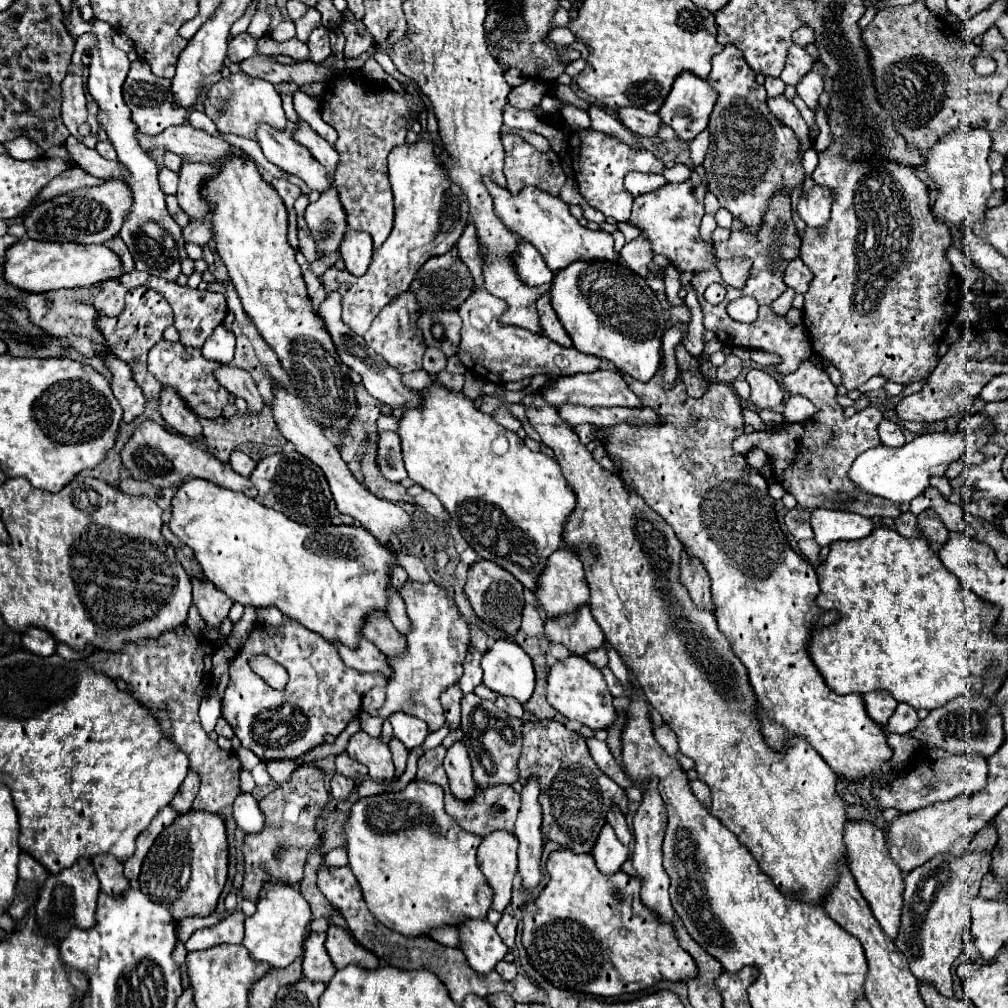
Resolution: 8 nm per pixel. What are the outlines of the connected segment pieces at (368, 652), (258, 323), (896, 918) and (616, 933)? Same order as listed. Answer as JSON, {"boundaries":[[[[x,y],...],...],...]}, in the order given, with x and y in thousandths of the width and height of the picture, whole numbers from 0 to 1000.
{"boundaries":[[[[357,631],[357,639],[353,643],[341,643],[341,639],[333,639],[333,643],[343,661],[353,663],[357,667],[379,667],[387,671],[383,651],[361,631]]],[[[230,155],[226,163],[212,163],[216,173],[202,179],[200,196],[208,204],[214,248],[226,266],[244,312],[276,351],[280,365],[288,371],[296,393],[306,401],[312,419],[339,429],[353,409],[351,381],[345,363],[337,357],[331,339],[310,306],[304,292],[300,268],[286,242],[286,210],[270,183],[256,171],[254,161]]],[[[841,813],[837,819],[837,837],[839,837],[839,851],[849,877],[865,901],[865,907],[873,915],[875,923],[887,933],[893,921],[893,903],[895,903],[895,885],[897,873],[893,869],[891,859],[883,851],[879,843],[879,833],[875,823],[861,815],[861,813]]],[[[552,843],[546,847],[542,863],[546,875],[532,893],[520,897],[520,925],[518,938],[526,950],[526,956],[552,980],[589,986],[589,988],[615,988],[649,978],[655,972],[681,972],[690,968],[690,956],[687,948],[673,937],[667,919],[657,917],[635,895],[635,873],[619,865],[597,867],[585,847],[571,847],[563,843]]]]}

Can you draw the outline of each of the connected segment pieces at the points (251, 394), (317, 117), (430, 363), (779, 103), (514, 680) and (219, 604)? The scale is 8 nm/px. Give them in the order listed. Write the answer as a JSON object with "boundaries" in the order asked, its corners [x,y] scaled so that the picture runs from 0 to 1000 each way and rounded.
{"boundaries":[[[[222,361],[212,369],[212,373],[228,391],[244,395],[248,409],[256,409],[262,403],[254,379],[242,365],[236,365],[232,361]]],[[[295,89],[291,95],[292,107],[296,111],[296,115],[308,123],[310,129],[313,129],[321,139],[325,139],[327,143],[333,141],[335,133],[327,127],[327,123],[323,123],[319,119],[318,115],[318,105],[315,101],[312,101],[309,96],[305,95],[303,92]]],[[[423,345],[423,351],[421,351],[421,367],[425,371],[435,371],[435,369],[442,367],[442,359],[444,359],[444,355],[440,353],[440,349],[437,349],[433,345]]],[[[774,93],[774,95],[764,95],[764,97],[762,97],[762,107],[764,107],[764,111],[766,111],[774,121],[778,121],[780,125],[784,125],[784,127],[790,131],[790,135],[794,137],[794,149],[800,149],[800,147],[804,145],[804,139],[802,139],[802,123],[800,123],[798,117],[794,115],[792,107],[790,107],[778,93]]],[[[500,633],[494,635],[484,647],[478,651],[478,665],[480,665],[480,679],[498,690],[508,690],[516,698],[522,698],[530,687],[530,663],[526,651],[508,635]]],[[[190,573],[190,581],[192,581],[190,593],[198,611],[204,615],[204,621],[208,625],[216,627],[220,621],[220,615],[226,613],[226,607],[232,597],[206,575],[200,577],[196,573]]]]}

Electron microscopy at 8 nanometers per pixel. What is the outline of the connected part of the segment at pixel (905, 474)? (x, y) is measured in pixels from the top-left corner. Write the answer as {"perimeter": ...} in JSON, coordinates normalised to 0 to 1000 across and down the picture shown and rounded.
{"perimeter":[[[976,417],[976,421],[968,429],[952,429],[950,425],[948,427],[925,427],[925,429],[911,431],[907,437],[899,438],[895,444],[871,442],[871,444],[855,448],[847,456],[847,462],[843,464],[841,472],[857,488],[881,494],[889,500],[899,500],[923,482],[925,472],[937,472],[940,462],[952,456],[960,444],[974,448],[984,429],[988,429],[988,423],[984,421],[984,417]]]}

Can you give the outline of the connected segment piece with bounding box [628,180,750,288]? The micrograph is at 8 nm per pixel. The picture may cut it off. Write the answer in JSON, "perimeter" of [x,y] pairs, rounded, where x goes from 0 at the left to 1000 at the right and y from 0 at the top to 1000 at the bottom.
{"perimeter":[[[685,179],[675,183],[661,183],[649,190],[629,196],[625,222],[631,224],[647,244],[649,252],[659,252],[675,270],[698,270],[702,266],[711,266],[718,281],[722,284],[737,286],[744,270],[743,256],[710,258],[708,244],[696,238],[694,218],[698,214],[698,192],[700,185],[687,185]]]}

